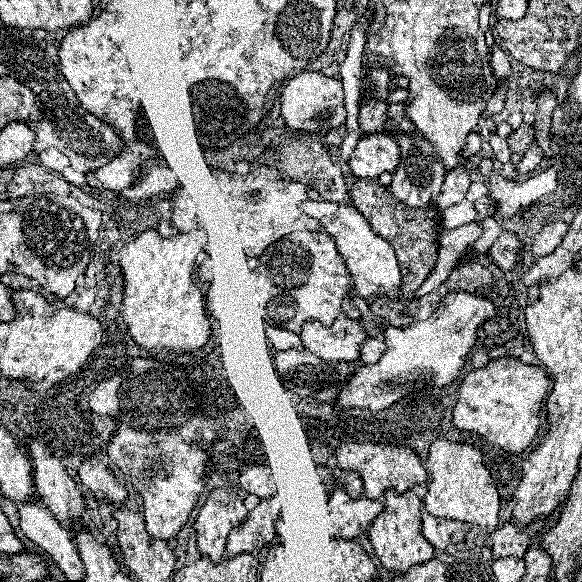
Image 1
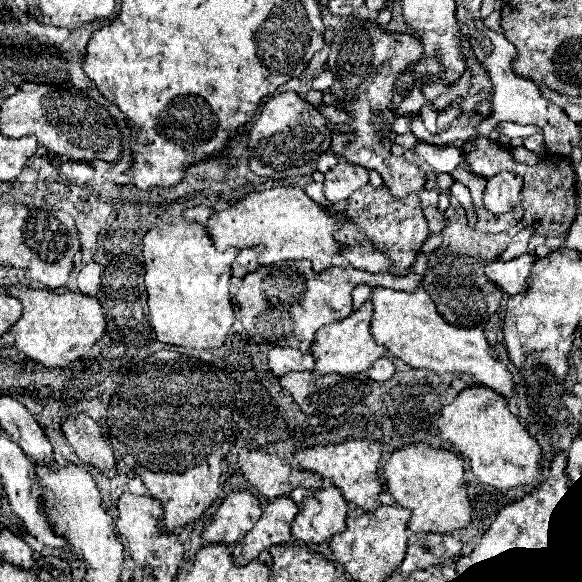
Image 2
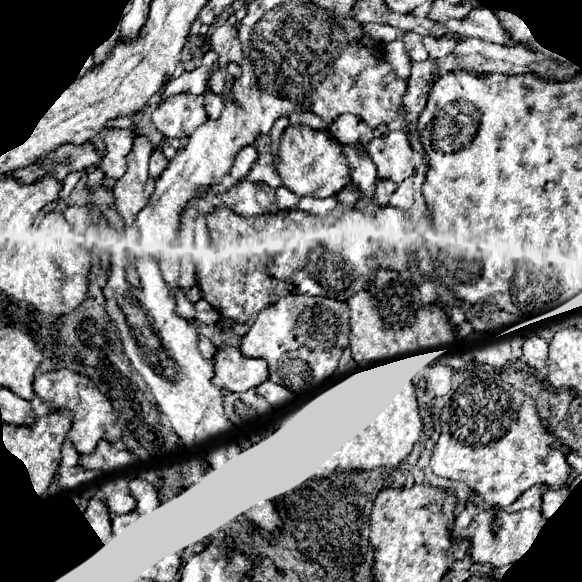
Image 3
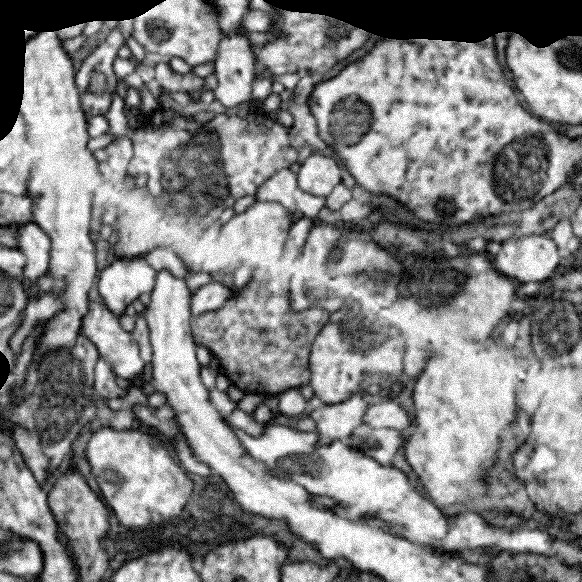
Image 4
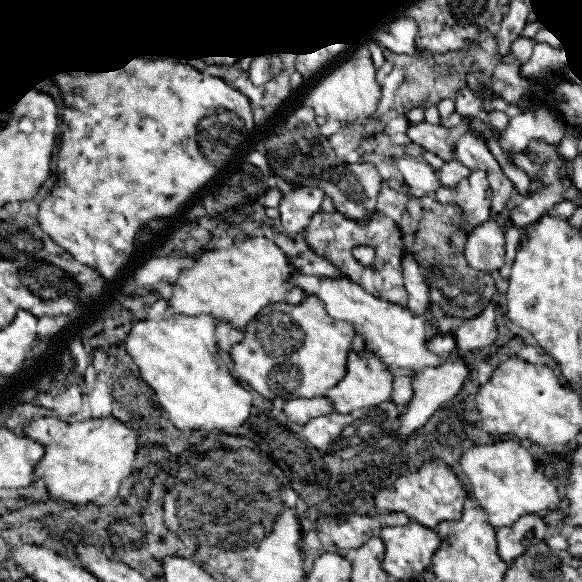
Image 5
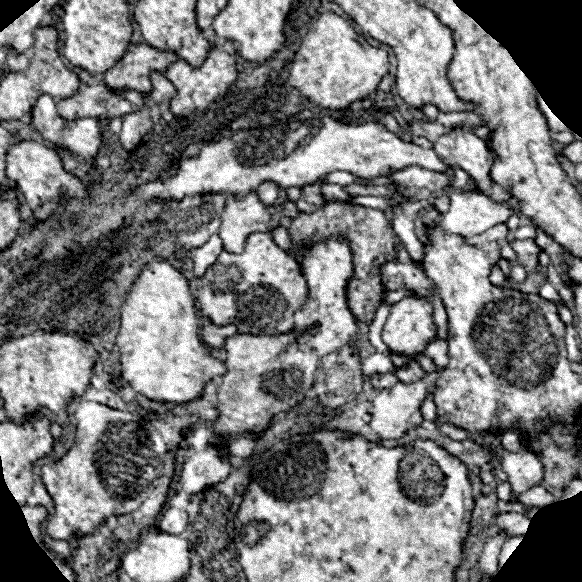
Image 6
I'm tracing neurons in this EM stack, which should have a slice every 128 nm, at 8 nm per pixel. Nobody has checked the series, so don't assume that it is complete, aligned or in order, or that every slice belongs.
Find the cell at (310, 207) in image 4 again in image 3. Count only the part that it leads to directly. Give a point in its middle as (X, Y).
(347, 129)

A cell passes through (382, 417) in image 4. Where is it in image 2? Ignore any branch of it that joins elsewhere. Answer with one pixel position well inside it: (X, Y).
(282, 360)

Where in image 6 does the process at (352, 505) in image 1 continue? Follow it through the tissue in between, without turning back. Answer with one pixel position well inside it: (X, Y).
(132, 72)

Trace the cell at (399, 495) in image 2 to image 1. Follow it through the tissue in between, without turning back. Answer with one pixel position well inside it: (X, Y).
(458, 486)

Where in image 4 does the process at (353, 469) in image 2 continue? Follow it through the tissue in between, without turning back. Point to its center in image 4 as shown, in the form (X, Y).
(257, 560)

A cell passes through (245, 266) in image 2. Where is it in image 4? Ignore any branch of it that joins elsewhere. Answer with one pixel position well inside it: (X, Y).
(413, 353)

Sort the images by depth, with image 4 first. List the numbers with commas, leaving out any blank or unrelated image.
4, 3, 6, 1, 5, 2

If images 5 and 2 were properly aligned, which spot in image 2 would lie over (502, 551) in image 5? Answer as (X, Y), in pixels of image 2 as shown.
(403, 562)

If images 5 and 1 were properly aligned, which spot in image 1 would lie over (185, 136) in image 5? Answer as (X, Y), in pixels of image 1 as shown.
(269, 7)

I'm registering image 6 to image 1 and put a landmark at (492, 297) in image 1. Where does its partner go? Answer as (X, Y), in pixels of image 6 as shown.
(400, 149)

